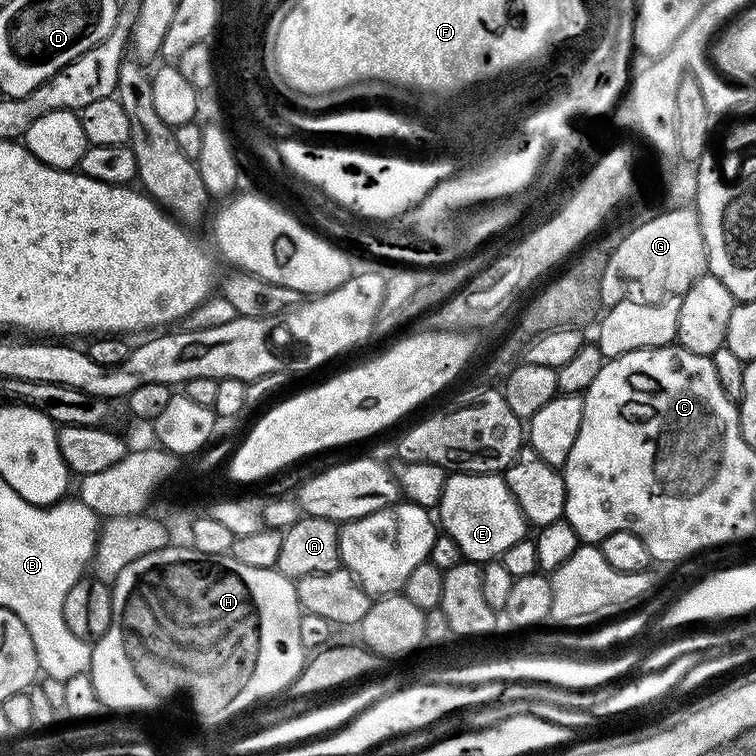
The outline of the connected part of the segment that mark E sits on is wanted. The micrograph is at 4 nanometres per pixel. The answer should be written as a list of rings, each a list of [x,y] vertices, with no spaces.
[[[469,472],[449,475],[438,505],[438,524],[456,543],[468,562],[496,562],[514,542],[525,539],[526,521],[503,475],[479,476]]]

